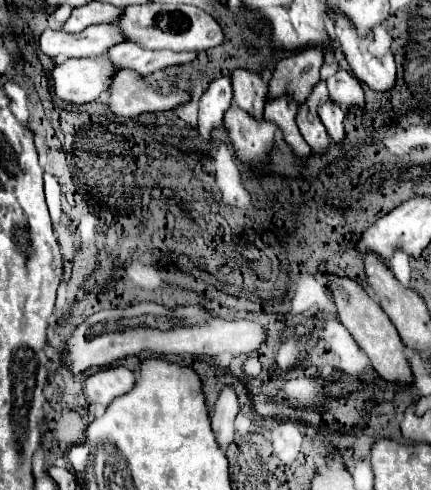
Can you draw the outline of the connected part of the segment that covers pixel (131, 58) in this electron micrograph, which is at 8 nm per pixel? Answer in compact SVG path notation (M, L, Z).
M122 43L122 45L114 45L114 49L110 49L110 53L104 53L104 57L110 57L110 61L118 65L118 69L132 69L138 75L150 75L170 65L190 63L196 57L196 53L150 51L150 49L138 47L136 43Z

